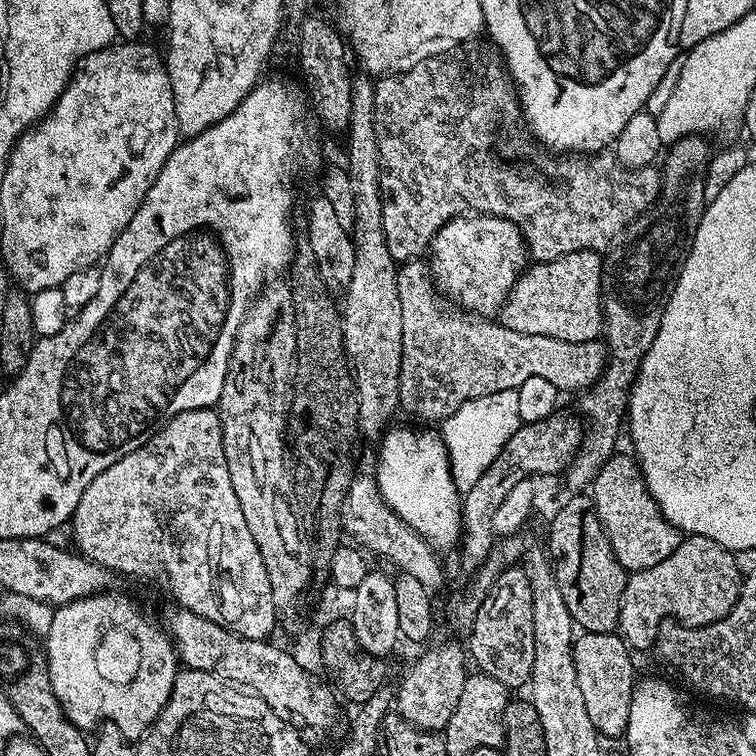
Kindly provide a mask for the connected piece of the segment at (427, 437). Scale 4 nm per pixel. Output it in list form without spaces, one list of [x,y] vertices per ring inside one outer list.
[[[389,427],[379,441],[380,457],[376,460],[374,477],[381,490],[381,496],[391,506],[394,514],[421,535],[436,550],[455,549],[462,539],[464,513],[462,511],[462,492],[457,488],[452,476],[451,462],[448,459],[449,447],[443,435],[423,432],[420,428]]]

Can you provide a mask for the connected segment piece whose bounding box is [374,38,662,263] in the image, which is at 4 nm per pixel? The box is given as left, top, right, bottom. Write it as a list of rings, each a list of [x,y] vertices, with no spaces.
[[[477,38],[465,40],[462,44],[453,44],[447,50],[437,51],[433,59],[417,64],[415,68],[379,77],[375,81],[375,86],[374,110],[376,111],[376,141],[380,151],[382,230],[386,230],[386,246],[390,246],[390,254],[397,262],[423,257],[429,251],[437,230],[455,216],[467,212],[501,216],[514,222],[520,233],[523,234],[529,255],[541,263],[557,260],[562,254],[574,253],[583,248],[600,250],[603,249],[603,244],[609,243],[608,245],[611,245],[623,233],[624,229],[629,228],[636,221],[636,217],[641,216],[646,209],[652,207],[660,196],[662,172],[659,167],[624,168],[614,159],[613,153],[608,150],[588,154],[581,158],[576,154],[553,155],[551,151],[541,147],[530,135],[529,129],[522,119],[520,98],[504,67],[504,57],[500,55],[500,49],[487,39]]]

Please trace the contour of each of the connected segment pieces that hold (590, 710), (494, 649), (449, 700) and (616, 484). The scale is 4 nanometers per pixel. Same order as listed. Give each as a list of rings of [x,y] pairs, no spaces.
[[[581,631],[575,637],[572,653],[574,670],[578,674],[578,687],[582,689],[582,702],[586,702],[586,714],[590,714],[590,722],[594,722],[601,737],[623,737],[630,722],[630,702],[634,691],[633,653],[624,637],[616,632]]]
[[[509,566],[494,582],[475,619],[472,635],[466,640],[466,648],[476,659],[476,668],[490,678],[498,678],[509,690],[516,690],[529,683],[534,670],[534,594],[530,590],[530,578],[520,566]]]
[[[449,639],[438,641],[433,648],[425,647],[416,665],[405,674],[400,689],[397,687],[394,692],[394,708],[399,716],[415,728],[437,734],[443,733],[450,722],[450,714],[454,714],[454,706],[458,706],[458,698],[462,698],[462,686],[470,675],[469,669],[464,669],[465,645]]]
[[[614,454],[600,467],[590,485],[590,495],[618,562],[625,572],[631,574],[658,566],[662,558],[670,558],[680,544],[682,533],[661,514],[648,493],[639,464],[631,455],[620,455]]]

